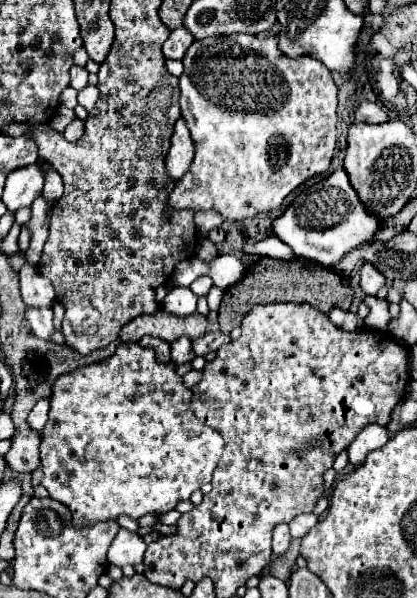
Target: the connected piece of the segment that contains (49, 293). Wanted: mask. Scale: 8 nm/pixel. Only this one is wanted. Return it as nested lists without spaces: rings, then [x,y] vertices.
[[[22,268],[18,276],[22,298],[28,306],[52,306],[56,302],[52,284],[38,272],[38,268]]]

